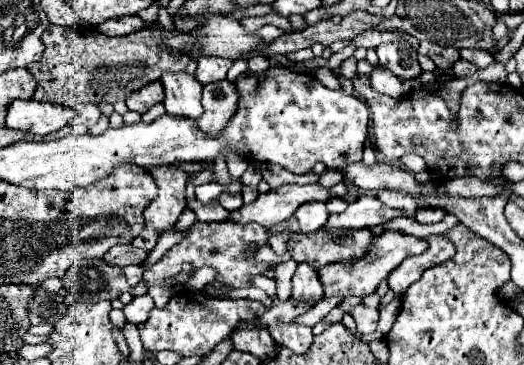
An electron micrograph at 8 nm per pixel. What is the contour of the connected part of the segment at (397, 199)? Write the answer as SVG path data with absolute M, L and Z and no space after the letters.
M376 190L376 196L384 202L384 204L390 204L390 206L402 206L408 214L408 218L414 216L414 210L416 210L416 200L410 200L408 194L400 194L398 190Z

